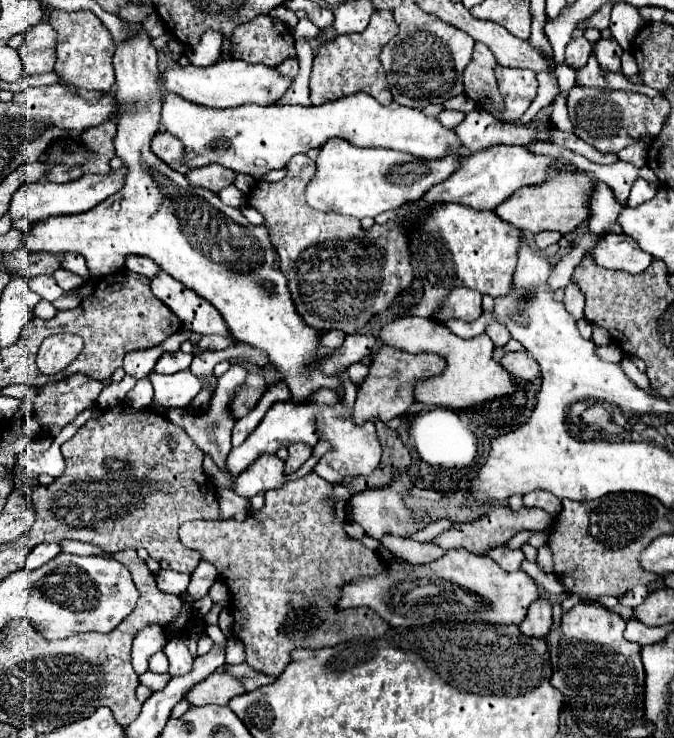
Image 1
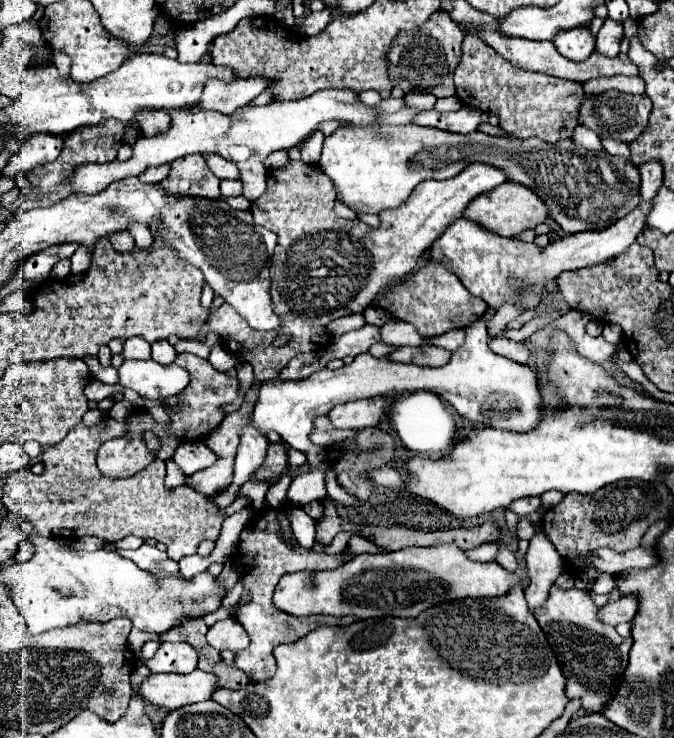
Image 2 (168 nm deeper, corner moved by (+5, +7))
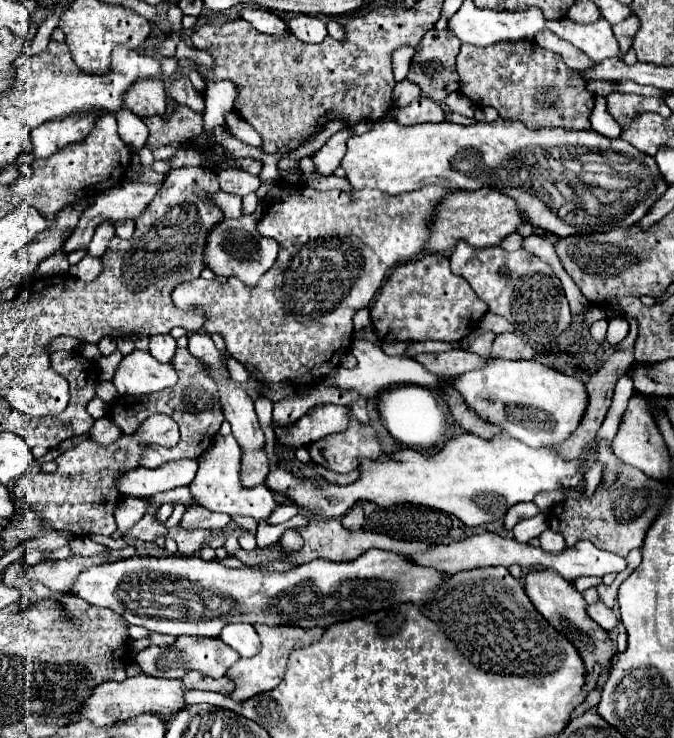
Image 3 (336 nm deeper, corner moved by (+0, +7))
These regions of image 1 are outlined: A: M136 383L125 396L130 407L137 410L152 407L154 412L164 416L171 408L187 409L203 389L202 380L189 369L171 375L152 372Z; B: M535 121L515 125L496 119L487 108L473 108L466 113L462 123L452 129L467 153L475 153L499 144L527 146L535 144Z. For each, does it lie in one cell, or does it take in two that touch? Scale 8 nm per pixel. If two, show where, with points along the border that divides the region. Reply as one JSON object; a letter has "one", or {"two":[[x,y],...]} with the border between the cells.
{"A":{"two":[[148,377],[153,390],[151,406]]},"B":"one"}

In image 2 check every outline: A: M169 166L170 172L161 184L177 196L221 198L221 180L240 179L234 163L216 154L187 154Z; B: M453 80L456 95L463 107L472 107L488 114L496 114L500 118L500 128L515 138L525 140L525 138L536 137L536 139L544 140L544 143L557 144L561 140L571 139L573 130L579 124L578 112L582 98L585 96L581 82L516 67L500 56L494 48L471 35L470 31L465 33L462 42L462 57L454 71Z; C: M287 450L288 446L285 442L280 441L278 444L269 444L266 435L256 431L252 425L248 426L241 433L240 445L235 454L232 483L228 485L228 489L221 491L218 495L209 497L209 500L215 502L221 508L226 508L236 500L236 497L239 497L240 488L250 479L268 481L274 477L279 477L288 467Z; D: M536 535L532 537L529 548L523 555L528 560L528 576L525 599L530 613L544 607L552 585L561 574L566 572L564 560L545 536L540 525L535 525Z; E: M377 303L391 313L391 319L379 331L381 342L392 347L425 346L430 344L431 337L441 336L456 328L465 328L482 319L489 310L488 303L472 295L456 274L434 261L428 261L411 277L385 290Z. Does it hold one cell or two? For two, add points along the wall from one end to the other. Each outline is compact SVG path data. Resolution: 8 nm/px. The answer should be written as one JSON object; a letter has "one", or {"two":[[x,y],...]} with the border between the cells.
{"A":{"two":[[203,155],[209,169],[221,179]]},"B":"one","C":{"two":[[269,444],[266,457],[255,471],[252,476],[253,478]]},"D":"one","E":{"two":[[391,317],[411,322],[422,335],[429,338]]}}

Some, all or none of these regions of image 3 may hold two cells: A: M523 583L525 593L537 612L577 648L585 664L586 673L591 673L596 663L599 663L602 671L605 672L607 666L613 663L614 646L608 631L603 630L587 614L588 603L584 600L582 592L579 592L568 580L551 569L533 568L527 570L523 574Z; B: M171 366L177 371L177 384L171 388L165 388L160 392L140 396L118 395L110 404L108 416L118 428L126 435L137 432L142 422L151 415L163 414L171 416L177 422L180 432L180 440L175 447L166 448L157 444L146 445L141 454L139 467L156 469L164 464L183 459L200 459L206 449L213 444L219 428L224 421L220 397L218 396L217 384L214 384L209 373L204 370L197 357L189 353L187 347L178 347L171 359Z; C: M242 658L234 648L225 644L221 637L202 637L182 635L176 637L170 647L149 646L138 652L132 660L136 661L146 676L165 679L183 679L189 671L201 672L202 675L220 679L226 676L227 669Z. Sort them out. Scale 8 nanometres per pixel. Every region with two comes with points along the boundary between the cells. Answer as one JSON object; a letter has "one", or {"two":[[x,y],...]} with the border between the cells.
{"A":"one","B":"one","C":"one"}

